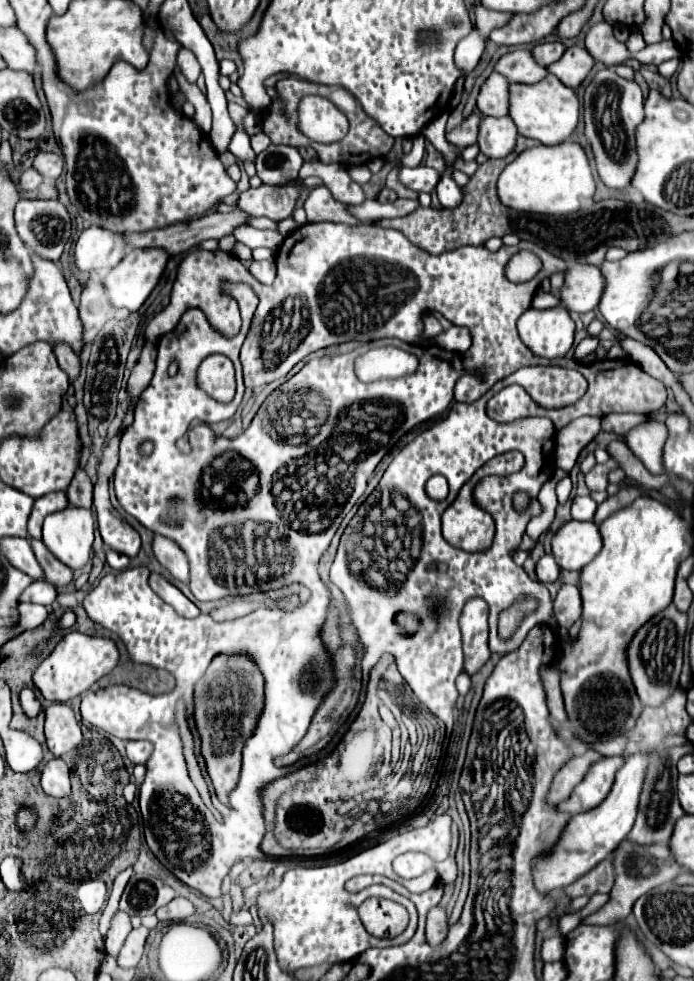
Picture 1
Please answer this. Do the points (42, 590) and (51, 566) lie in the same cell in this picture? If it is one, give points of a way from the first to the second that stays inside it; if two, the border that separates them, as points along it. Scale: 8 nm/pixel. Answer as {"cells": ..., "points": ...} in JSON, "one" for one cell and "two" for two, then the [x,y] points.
{"cells":"two","points":[[44,578],[47,578],[60,591]]}

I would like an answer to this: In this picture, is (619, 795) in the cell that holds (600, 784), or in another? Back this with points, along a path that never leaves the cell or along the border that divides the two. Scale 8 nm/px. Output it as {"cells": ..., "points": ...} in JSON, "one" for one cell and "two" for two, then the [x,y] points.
{"cells":"two","points":[[572,816],[591,811],[591,809],[594,809],[605,800],[609,791],[611,791],[617,771],[625,764],[625,756]]}

